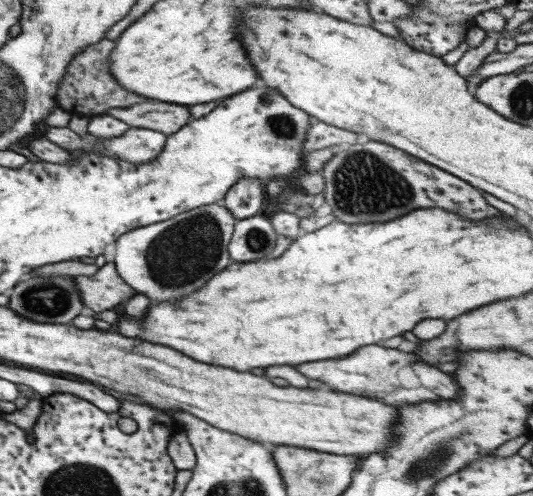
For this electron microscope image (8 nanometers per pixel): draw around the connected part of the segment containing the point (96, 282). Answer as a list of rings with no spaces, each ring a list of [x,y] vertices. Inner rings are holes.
[[[105,263],[90,276],[74,276],[74,285],[78,290],[86,312],[103,312],[117,306],[123,298],[133,296],[135,292],[127,286],[116,273],[112,263]]]

